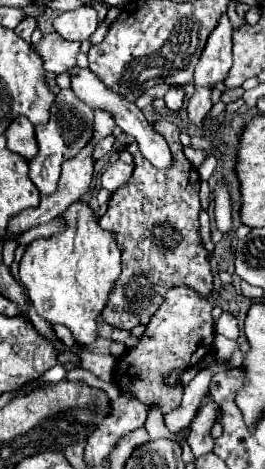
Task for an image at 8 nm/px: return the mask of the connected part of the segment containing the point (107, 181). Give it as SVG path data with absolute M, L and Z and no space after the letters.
M114 162L110 164L104 174L102 174L102 188L106 188L108 192L114 192L116 188L120 188L122 184L128 182L130 174L132 174L134 166L132 164L124 164L124 162Z

